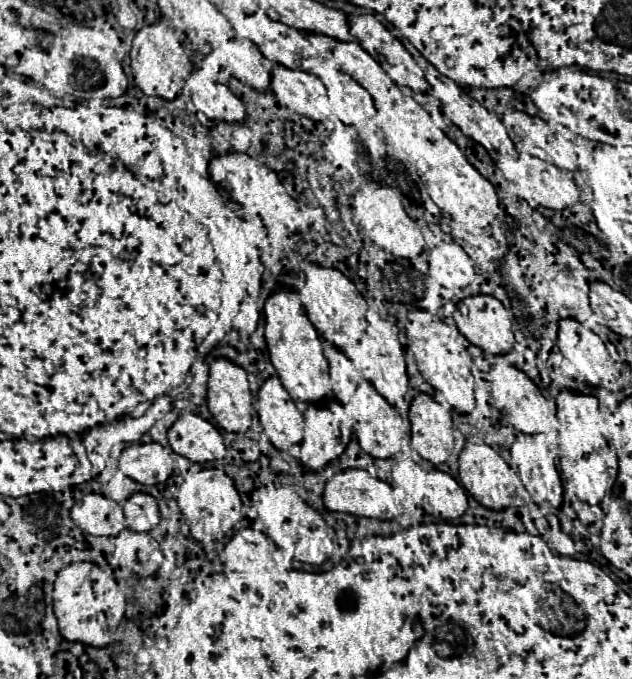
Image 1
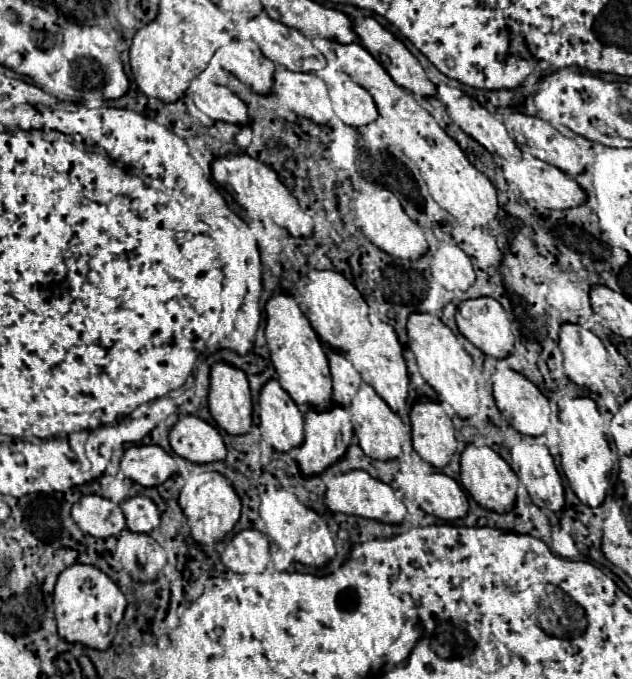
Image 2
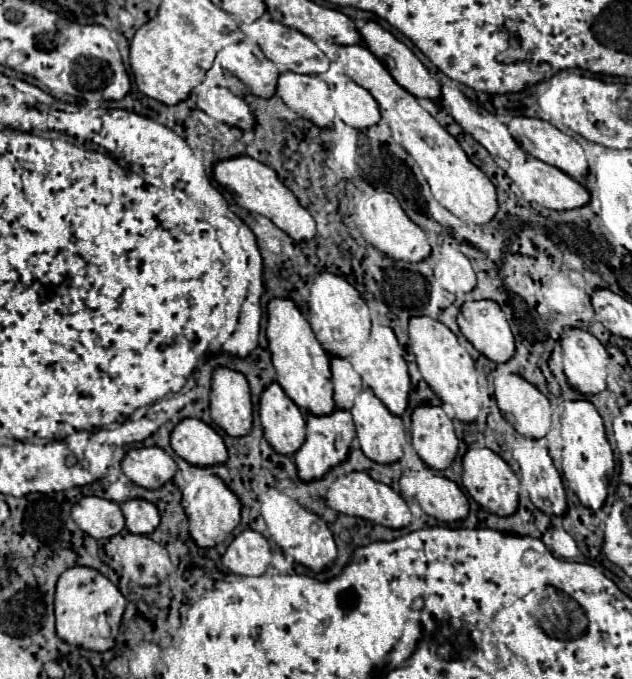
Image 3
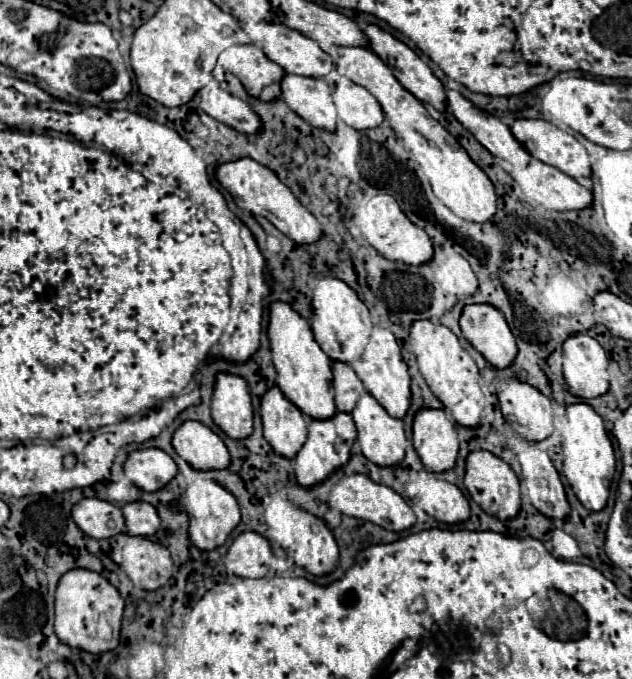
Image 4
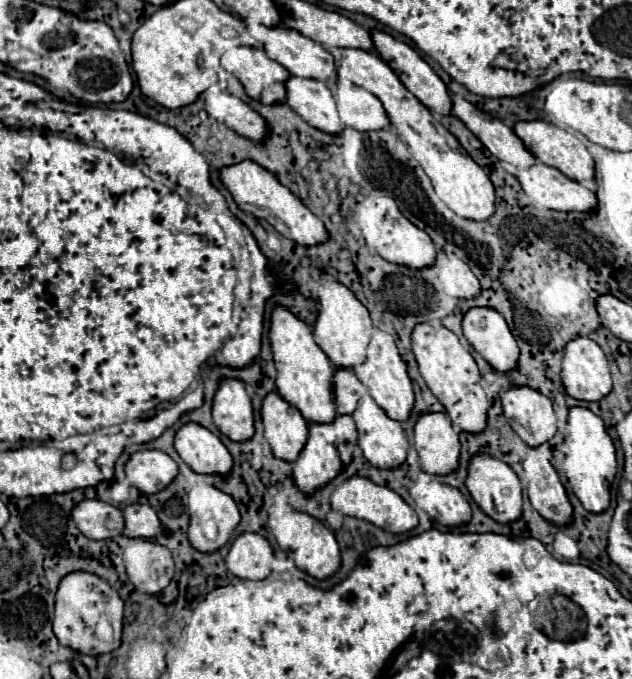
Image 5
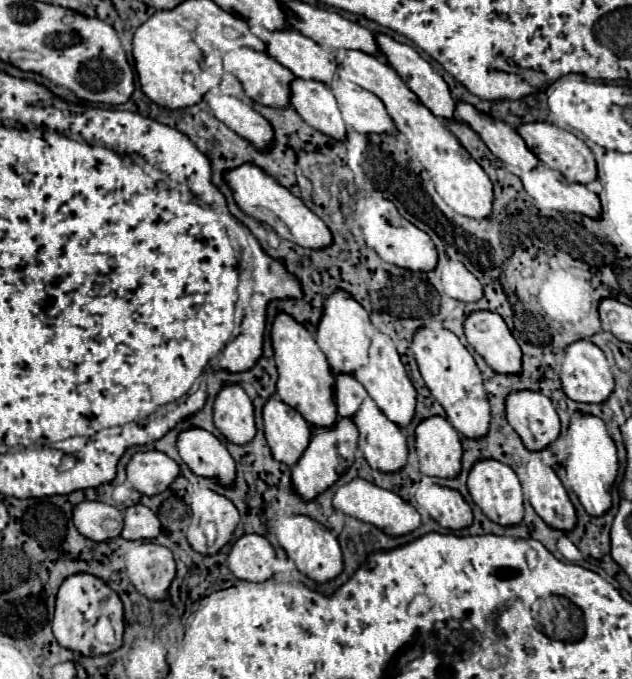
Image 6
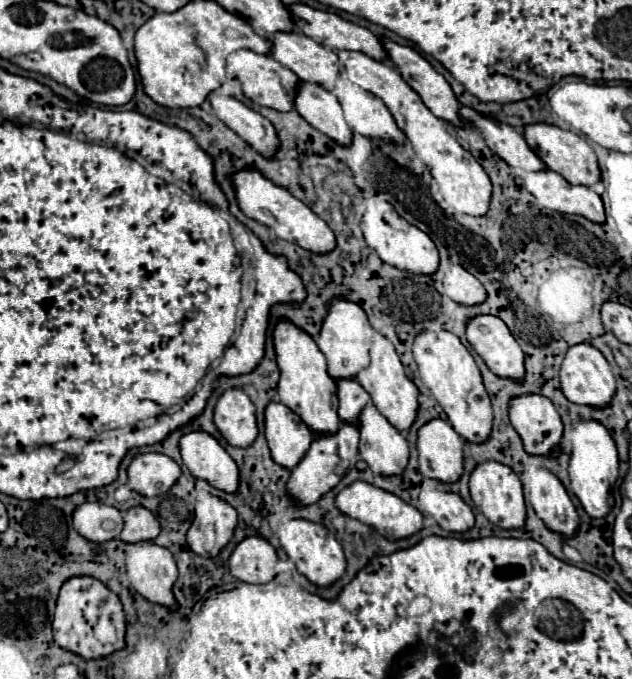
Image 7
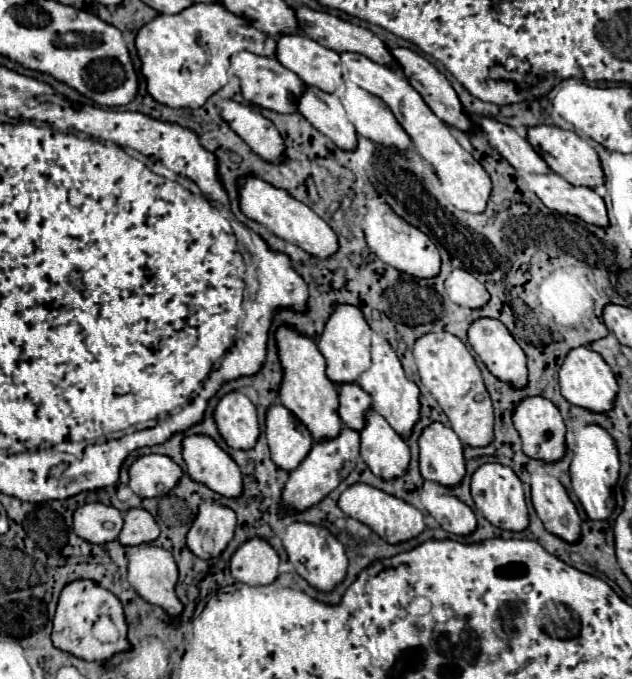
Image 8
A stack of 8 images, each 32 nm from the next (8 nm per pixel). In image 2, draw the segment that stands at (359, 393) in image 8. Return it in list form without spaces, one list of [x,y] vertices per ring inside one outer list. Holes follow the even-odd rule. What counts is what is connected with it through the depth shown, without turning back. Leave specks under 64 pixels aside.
[[[330,352],[330,372],[332,372],[332,400],[338,406],[350,406],[354,394],[362,386],[360,374],[354,370],[354,366],[338,352]]]

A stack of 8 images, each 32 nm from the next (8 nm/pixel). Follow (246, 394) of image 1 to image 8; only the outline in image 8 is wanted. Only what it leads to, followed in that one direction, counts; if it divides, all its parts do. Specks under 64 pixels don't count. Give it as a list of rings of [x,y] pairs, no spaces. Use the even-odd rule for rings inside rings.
[[[240,392],[226,394],[214,412],[218,432],[224,442],[234,450],[250,450],[258,436],[260,426],[256,418],[256,406]]]

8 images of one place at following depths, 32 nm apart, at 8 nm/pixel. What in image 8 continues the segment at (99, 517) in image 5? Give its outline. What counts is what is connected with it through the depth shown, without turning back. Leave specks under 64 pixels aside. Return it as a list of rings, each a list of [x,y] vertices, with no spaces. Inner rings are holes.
[[[84,504],[74,512],[74,532],[90,544],[106,544],[118,538],[122,514],[106,504]]]

